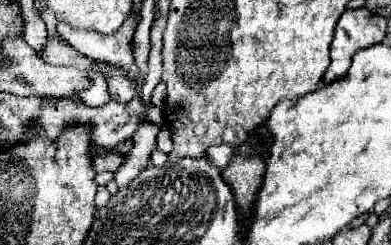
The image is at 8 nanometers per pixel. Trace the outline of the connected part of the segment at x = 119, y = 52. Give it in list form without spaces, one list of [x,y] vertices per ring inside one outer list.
[[[126,23],[120,27],[120,31],[112,35],[98,35],[90,31],[78,31],[70,29],[66,25],[56,25],[56,31],[68,39],[68,43],[78,49],[82,55],[90,59],[102,59],[106,63],[114,63],[128,71],[130,79],[137,83],[140,77],[139,68],[134,61],[132,49],[130,49],[130,35],[136,25]]]

